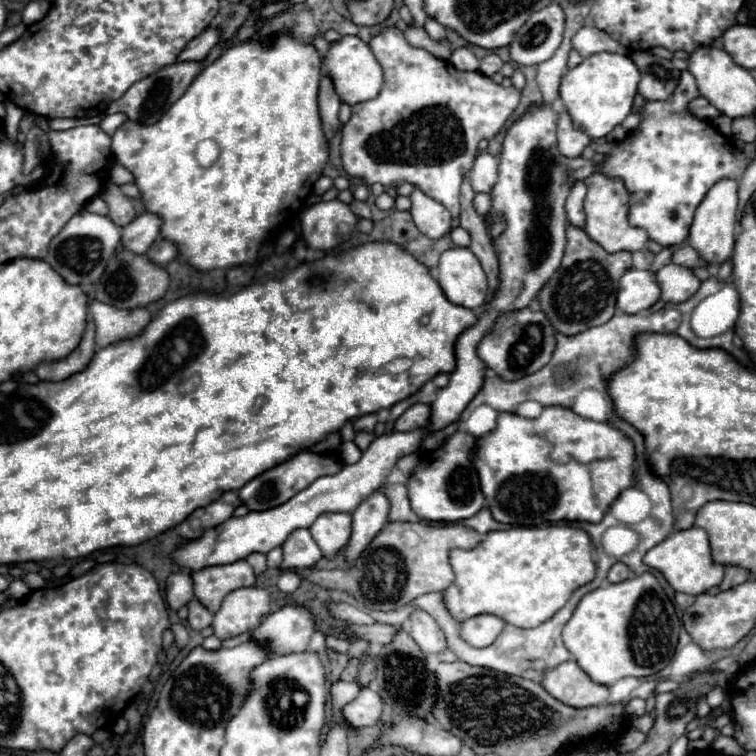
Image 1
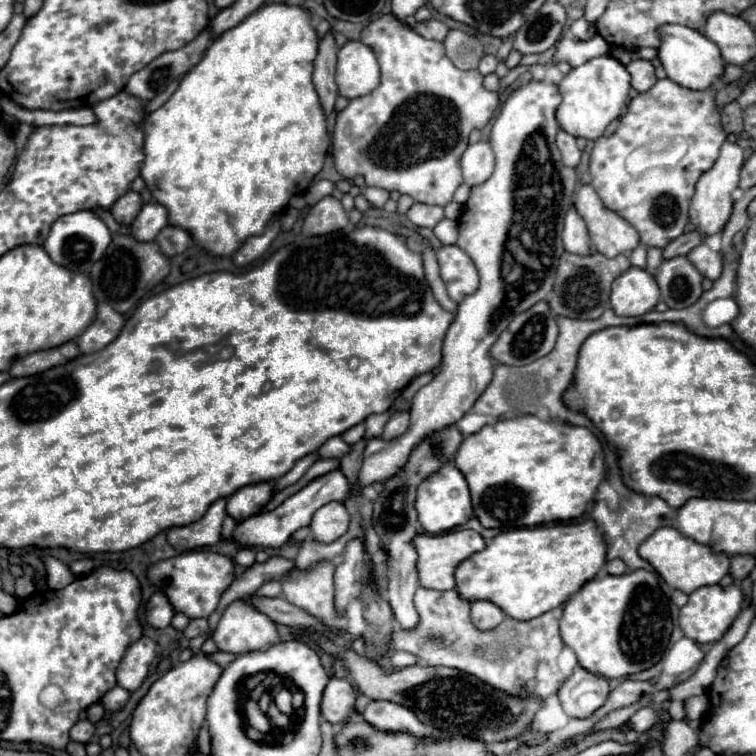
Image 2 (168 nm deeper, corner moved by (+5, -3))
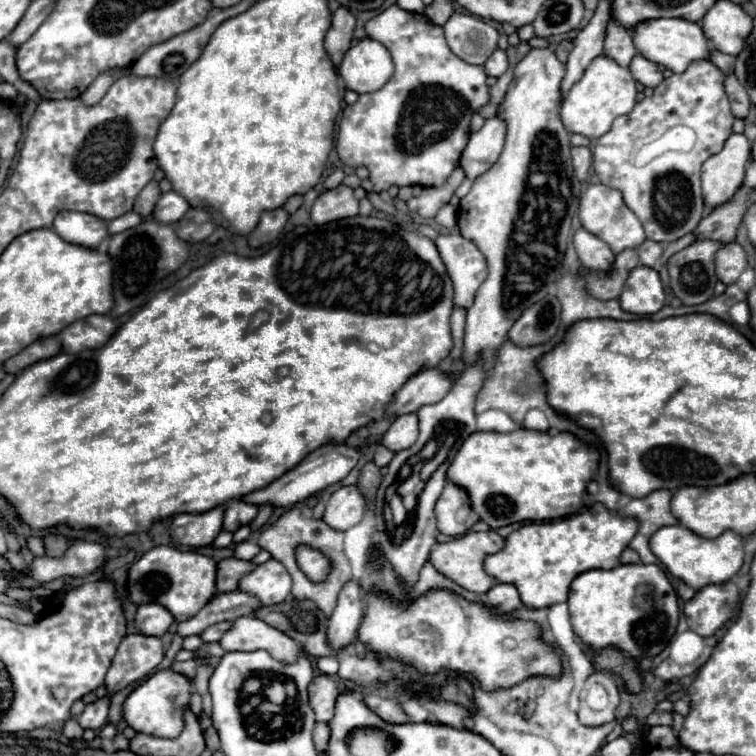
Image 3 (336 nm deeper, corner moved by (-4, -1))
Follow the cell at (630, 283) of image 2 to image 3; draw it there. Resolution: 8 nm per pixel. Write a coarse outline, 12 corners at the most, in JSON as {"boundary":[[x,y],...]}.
{"boundary":[[633,269],[619,303],[627,313],[657,313],[665,305],[659,273]]}

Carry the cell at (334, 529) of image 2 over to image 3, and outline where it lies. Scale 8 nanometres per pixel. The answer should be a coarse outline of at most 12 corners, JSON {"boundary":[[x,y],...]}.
{"boundary":[[341,487],[331,495],[323,521],[347,531],[365,513],[359,489]]}

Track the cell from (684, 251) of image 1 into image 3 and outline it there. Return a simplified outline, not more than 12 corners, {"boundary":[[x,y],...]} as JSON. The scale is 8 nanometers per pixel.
{"boundary":[[737,243],[715,253],[715,273],[725,285],[735,283],[747,253]]}

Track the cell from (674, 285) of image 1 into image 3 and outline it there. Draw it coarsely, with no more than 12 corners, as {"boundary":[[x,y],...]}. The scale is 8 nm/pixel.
{"boundary":[[717,241],[691,243],[669,259],[683,305],[713,297]]}

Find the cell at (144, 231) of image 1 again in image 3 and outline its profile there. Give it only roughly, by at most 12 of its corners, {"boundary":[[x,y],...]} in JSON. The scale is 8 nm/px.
{"boundary":[[175,191],[159,197],[151,219],[177,223],[189,203]]}

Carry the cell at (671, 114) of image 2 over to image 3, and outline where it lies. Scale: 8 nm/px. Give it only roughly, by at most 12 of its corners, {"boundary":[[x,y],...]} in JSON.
{"boundary":[[671,75],[597,139],[593,169],[647,239],[703,215],[729,139],[725,75]]}

